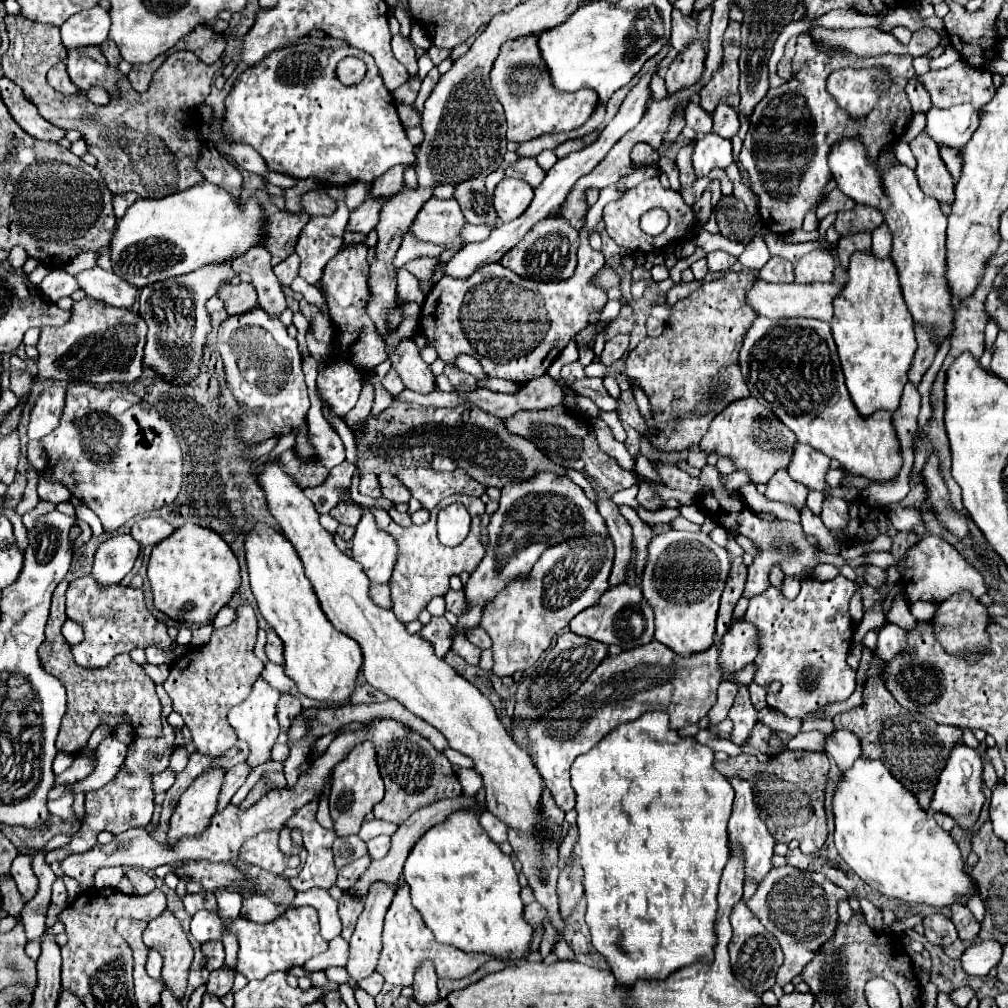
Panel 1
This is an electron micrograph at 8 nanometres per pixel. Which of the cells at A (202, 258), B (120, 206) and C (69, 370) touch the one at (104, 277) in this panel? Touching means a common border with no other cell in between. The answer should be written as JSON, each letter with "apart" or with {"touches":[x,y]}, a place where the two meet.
{"A":{"touches":[125,280]},"B":"apart","C":{"touches":[104,302]}}

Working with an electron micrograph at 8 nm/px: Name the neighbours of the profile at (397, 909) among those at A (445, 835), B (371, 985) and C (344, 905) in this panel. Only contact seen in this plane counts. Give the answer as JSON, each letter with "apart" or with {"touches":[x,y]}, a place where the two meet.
{"A":{"touches":[433,932]},"B":{"touches":[381,975]},"C":"apart"}

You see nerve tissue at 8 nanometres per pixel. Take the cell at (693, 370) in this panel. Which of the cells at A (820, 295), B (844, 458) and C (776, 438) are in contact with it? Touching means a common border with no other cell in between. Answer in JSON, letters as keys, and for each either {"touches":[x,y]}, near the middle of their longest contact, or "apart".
{"A":{"touches":[745,299]},"B":{"touches":[738,358]},"C":{"touches":[720,412]}}

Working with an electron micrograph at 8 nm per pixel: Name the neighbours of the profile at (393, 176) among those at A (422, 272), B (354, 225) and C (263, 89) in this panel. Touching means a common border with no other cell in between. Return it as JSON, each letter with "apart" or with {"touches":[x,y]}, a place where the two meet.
{"A":"apart","B":{"touches":[376,198]},"C":{"touches":[387,170]}}

